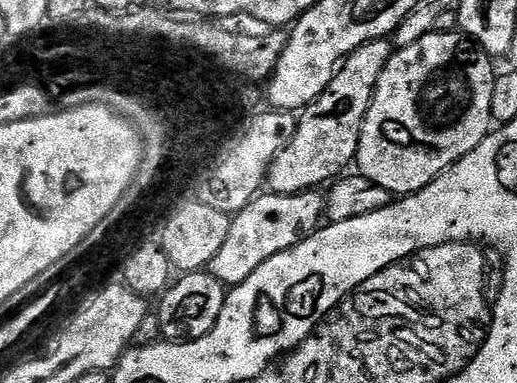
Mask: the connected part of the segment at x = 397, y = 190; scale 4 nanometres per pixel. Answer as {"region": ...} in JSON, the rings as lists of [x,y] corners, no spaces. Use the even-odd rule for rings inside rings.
{"region":[[[457,31],[430,32],[420,42],[399,48],[389,62],[374,88],[374,97],[362,123],[358,143],[356,168],[376,186],[384,186],[395,197],[411,196],[424,190],[441,172],[456,163],[464,154],[476,150],[480,142],[492,131],[492,86],[496,75],[495,61],[487,56],[473,40]]]}

